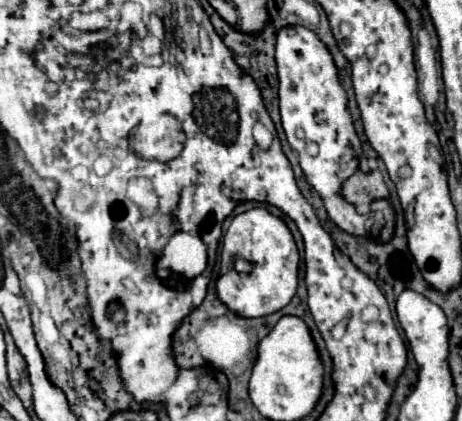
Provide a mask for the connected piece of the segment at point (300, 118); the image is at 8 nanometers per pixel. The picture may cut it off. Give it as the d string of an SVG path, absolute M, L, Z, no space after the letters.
M286 26L277 34L276 62L280 80L280 116L282 122L286 122L286 130L302 130L302 144L312 140L320 146L316 158L302 154L302 170L306 180L320 194L332 222L336 222L348 234L366 236L366 216L358 214L356 208L346 202L340 192L344 178L350 178L358 170L362 144L354 132L354 124L348 112L348 98L340 86L332 54L310 28Z

